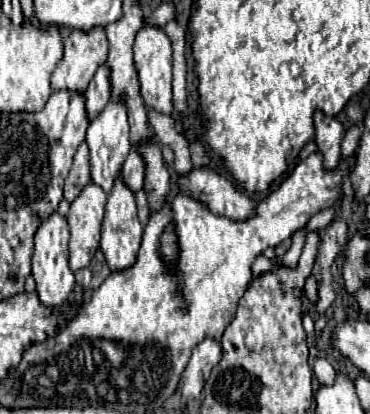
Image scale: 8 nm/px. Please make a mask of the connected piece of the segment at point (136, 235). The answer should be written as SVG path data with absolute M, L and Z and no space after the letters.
M116 178L114 188L108 196L108 204L106 204L106 216L102 222L102 240L100 240L100 248L104 252L104 258L110 266L112 272L118 270L126 270L132 268L138 256L138 248L142 242L142 224L136 216L136 202L134 202L134 194L124 186L124 182L120 178Z

